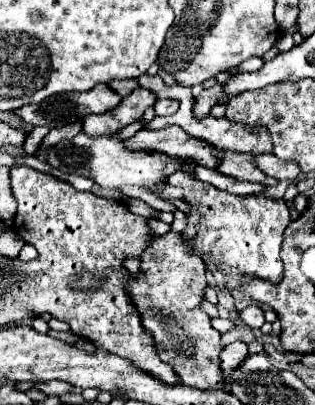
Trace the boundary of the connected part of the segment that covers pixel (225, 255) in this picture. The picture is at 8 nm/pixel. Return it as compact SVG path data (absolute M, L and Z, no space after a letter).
M179 171L169 177L169 183L185 189L185 201L191 205L191 213L183 235L193 241L193 249L205 259L209 271L215 275L217 287L233 291L255 277L263 277L273 283L283 277L279 251L283 231L291 221L285 201L265 195L231 195Z

